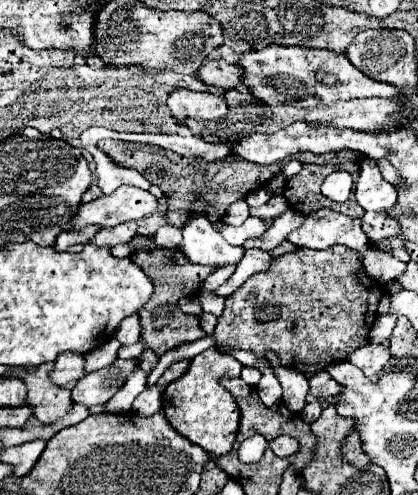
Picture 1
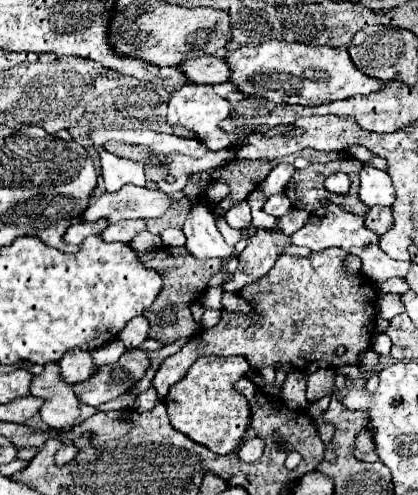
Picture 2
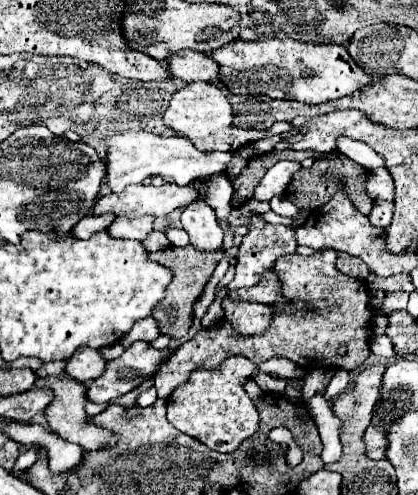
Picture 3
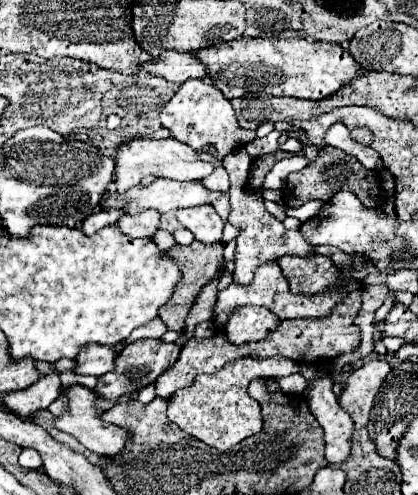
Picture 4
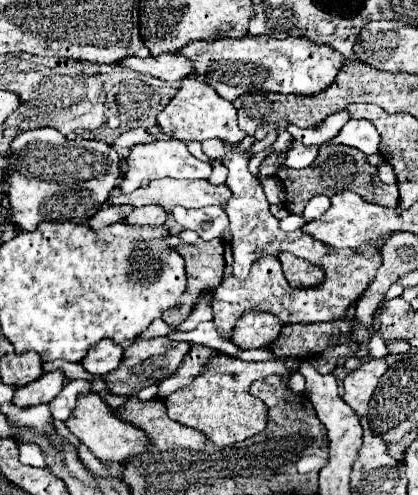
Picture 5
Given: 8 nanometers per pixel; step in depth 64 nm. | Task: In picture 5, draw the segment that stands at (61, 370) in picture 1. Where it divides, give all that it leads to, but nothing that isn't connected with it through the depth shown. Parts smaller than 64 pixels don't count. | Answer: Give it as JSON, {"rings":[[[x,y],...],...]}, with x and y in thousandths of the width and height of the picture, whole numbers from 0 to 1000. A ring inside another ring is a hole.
{"rings":[[[239,687],[196,723],[196,739],[220,760],[254,760],[287,735],[292,711],[297,707],[287,699],[278,699],[268,687]]]}

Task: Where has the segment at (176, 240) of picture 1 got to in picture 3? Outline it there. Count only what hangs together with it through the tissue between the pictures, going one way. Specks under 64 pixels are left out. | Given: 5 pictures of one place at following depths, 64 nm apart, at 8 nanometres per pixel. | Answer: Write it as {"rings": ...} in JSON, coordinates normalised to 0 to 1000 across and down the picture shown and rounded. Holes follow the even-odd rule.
{"rings":[[[407,461],[407,465],[397,465],[397,481],[407,485],[411,497],[445,497],[445,493],[455,493],[445,465],[431,465],[431,461]]]}

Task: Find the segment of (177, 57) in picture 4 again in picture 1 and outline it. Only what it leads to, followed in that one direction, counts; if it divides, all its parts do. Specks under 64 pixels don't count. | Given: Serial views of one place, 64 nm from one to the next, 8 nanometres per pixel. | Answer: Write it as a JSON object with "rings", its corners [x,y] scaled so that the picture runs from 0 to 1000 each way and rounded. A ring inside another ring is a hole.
{"rings":[[[498,121],[474,145],[469,154],[493,166],[493,170],[512,170],[541,182],[569,178],[579,170],[579,137],[569,129],[550,129],[545,121]]]}

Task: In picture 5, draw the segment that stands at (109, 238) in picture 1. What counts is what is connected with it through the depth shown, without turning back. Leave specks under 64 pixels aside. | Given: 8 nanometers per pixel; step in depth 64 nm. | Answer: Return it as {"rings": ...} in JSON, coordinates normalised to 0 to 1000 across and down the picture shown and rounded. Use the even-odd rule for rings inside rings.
{"rings":[[[354,416],[354,420],[325,420],[316,424],[316,432],[306,432],[297,440],[297,453],[311,457],[383,457],[392,453],[402,440],[402,432],[378,420],[378,416]]]}

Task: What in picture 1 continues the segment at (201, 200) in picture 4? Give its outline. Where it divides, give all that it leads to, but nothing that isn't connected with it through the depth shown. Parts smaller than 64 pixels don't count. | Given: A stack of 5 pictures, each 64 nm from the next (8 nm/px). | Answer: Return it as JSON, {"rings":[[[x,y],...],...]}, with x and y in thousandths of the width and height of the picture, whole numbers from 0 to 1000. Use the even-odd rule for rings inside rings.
{"rings":[[[287,376],[263,396],[239,396],[187,420],[167,448],[167,465],[196,465],[201,457],[230,453],[239,461],[268,461],[292,448],[359,436],[378,424],[378,404],[335,380]]]}

